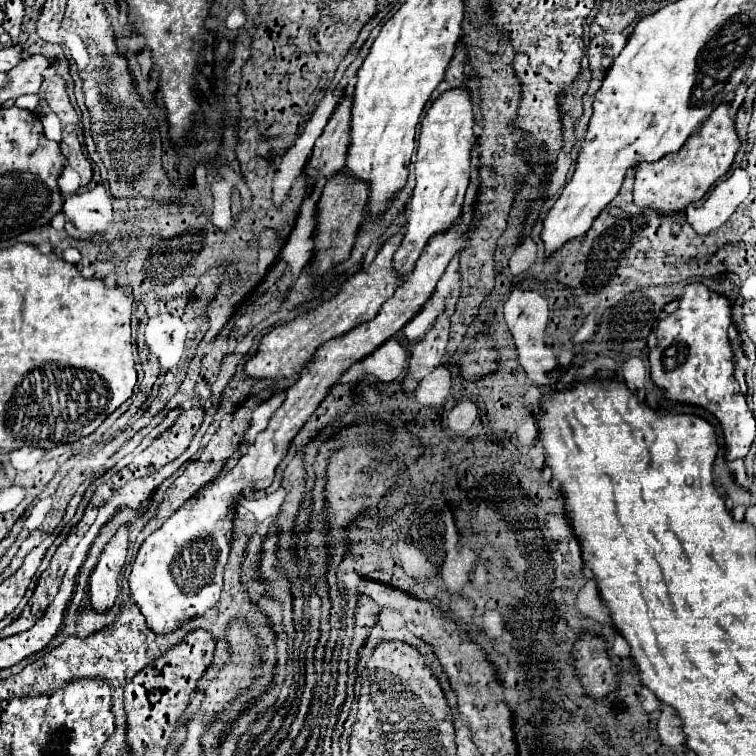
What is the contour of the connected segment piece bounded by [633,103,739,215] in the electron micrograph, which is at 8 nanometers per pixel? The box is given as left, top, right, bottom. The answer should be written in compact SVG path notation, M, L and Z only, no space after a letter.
M721 103L711 117L707 117L695 133L685 141L679 153L667 155L655 163L639 163L635 173L635 205L645 205L655 209L659 215L681 213L689 203L701 199L721 177L731 169L735 153L739 149L739 139L735 133L735 123L729 117L729 105Z

